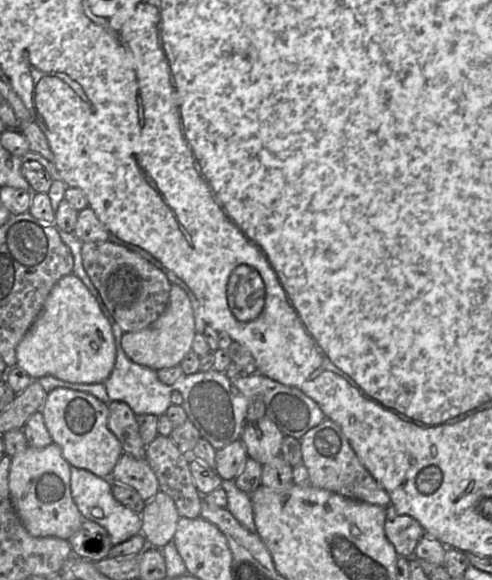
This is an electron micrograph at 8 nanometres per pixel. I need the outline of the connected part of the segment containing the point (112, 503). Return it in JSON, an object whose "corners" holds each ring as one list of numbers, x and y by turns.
{"corners":[[70,466,71,496,83,519,93,521,107,530,113,546,123,543,142,532,142,517,130,508,119,503,112,495,112,481,101,478,88,470]]}

